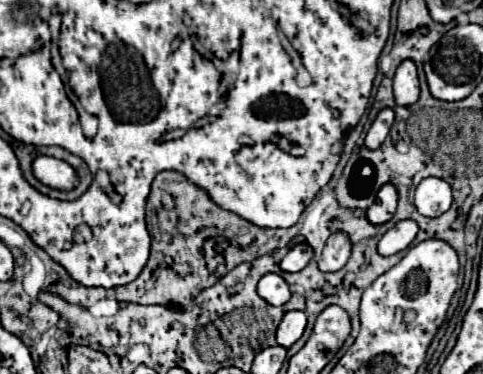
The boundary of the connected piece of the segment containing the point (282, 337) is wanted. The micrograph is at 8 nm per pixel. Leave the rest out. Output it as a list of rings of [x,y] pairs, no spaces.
[[[286,312],[280,326],[278,326],[278,332],[276,332],[278,344],[284,348],[290,348],[302,336],[304,328],[306,328],[306,314],[304,312]]]

